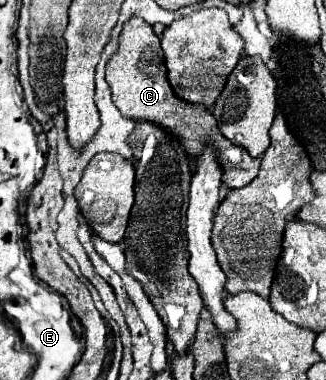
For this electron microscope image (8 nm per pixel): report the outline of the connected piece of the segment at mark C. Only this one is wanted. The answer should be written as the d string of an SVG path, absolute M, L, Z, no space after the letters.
M129 19L125 23L125 27L121 31L119 49L107 65L105 79L109 81L115 107L125 117L131 117L133 121L151 121L151 123L171 131L181 141L189 159L197 159L205 147L213 147L217 151L217 161L223 171L223 183L229 189L243 187L257 177L259 157L253 159L249 153L243 151L241 161L227 161L223 157L223 151L227 147L233 147L233 143L221 135L211 111L205 105L193 105L175 95L175 91L167 79L167 67L165 67L165 59L163 59L161 41L149 23L145 23L141 19Z

